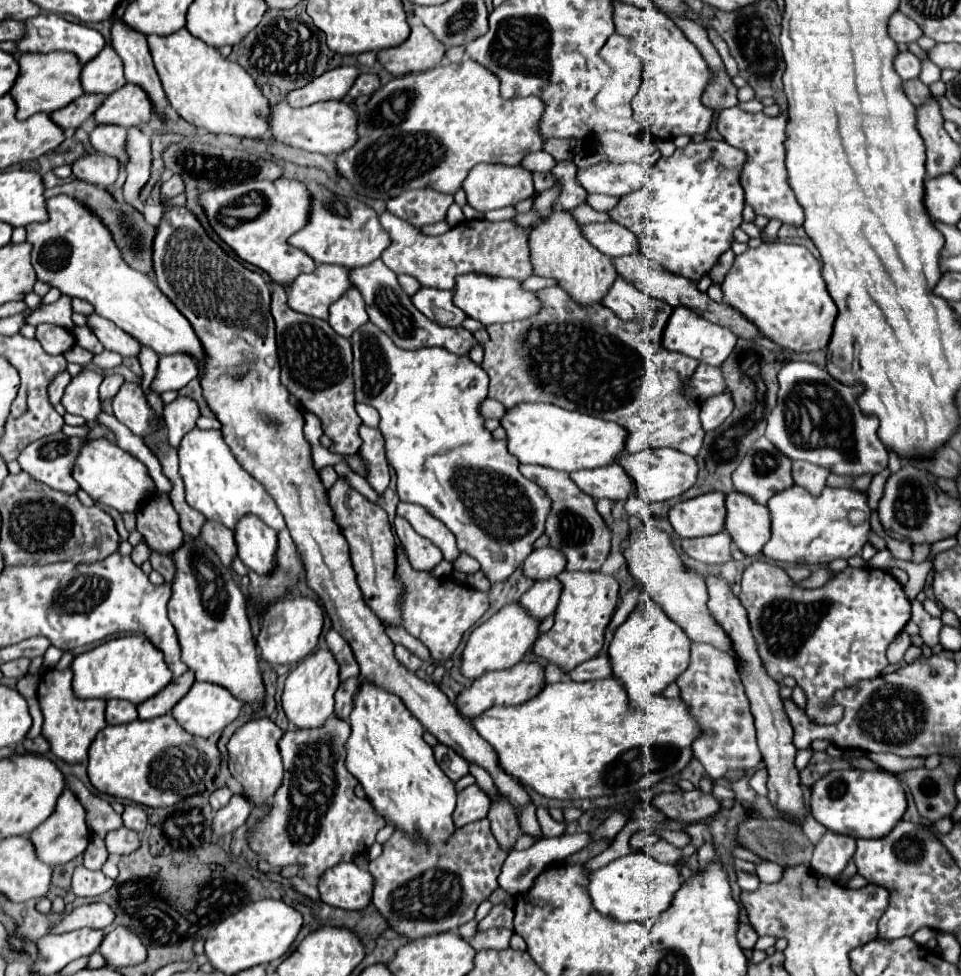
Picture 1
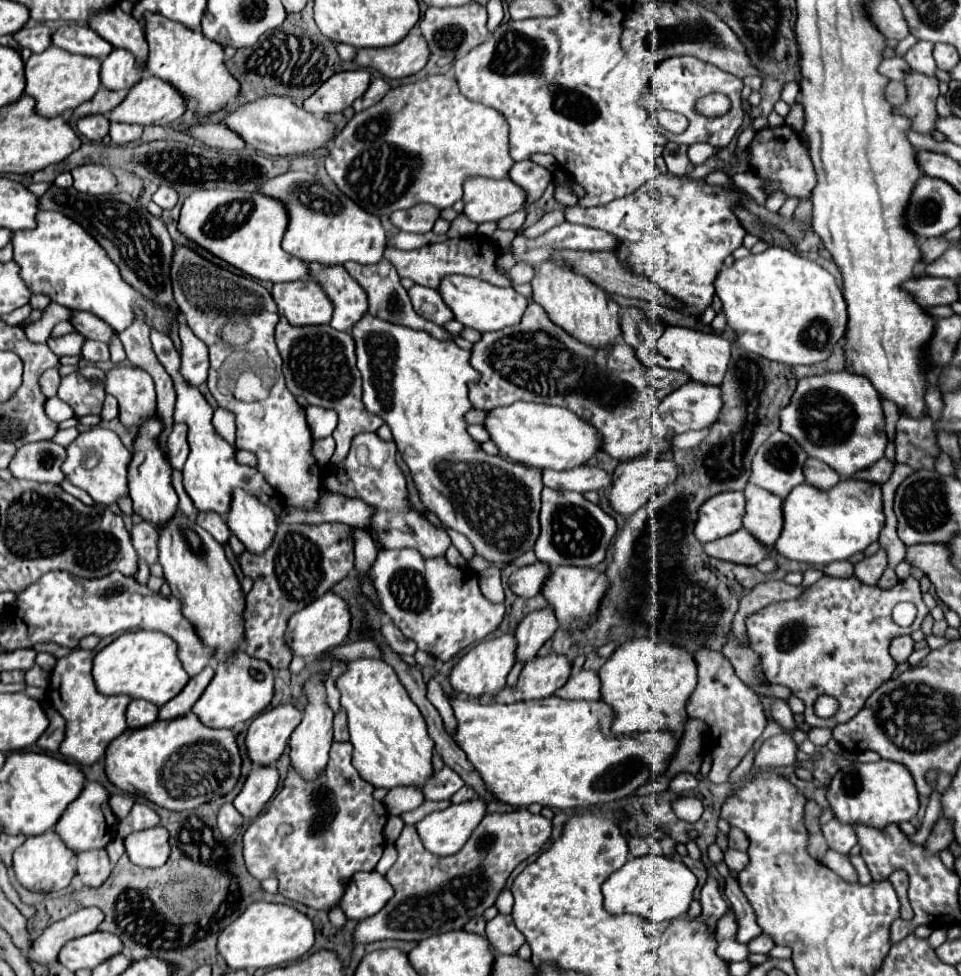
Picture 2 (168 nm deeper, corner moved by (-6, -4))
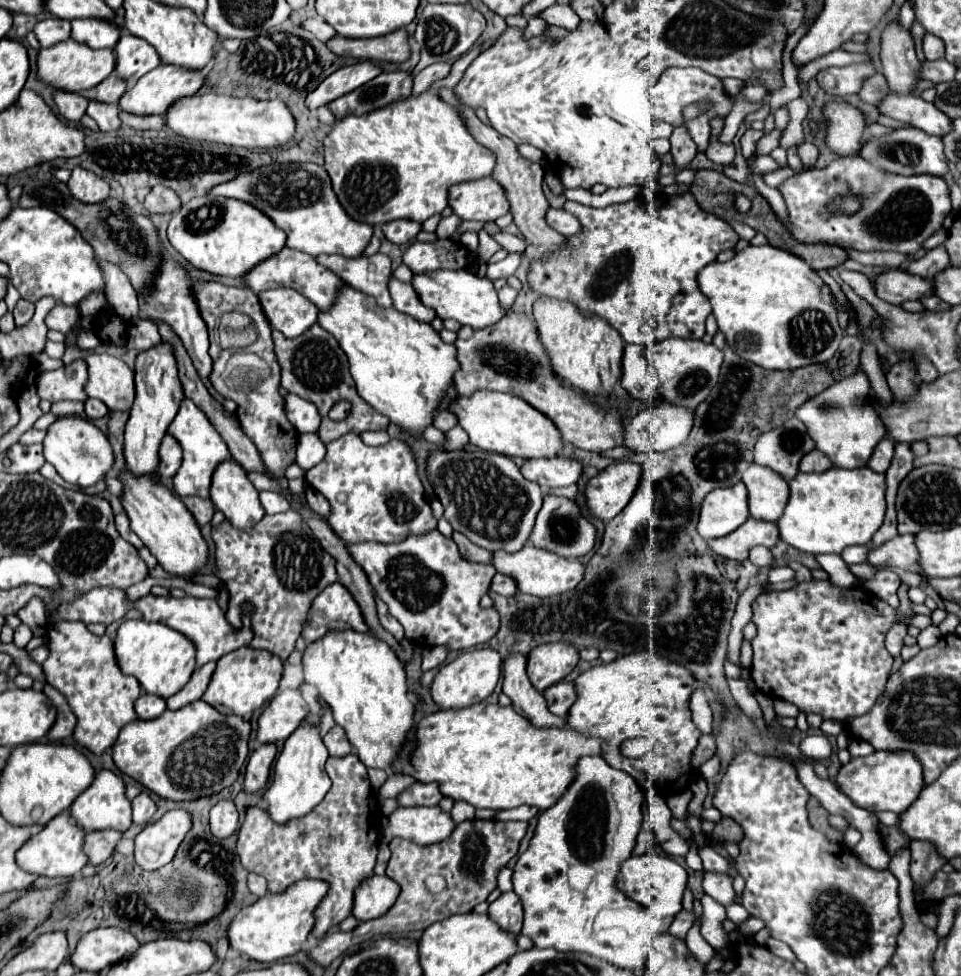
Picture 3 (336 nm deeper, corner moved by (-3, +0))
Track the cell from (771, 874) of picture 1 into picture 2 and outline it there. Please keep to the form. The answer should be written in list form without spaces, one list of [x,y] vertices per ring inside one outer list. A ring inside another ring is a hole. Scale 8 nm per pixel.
[[[728,848],[724,853],[724,862],[731,869],[737,872],[742,871],[748,864],[749,857],[747,852]]]

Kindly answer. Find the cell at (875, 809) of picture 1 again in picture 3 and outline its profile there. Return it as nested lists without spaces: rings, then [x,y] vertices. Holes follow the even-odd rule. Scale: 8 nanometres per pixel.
[[[873,751],[867,757],[857,757],[843,765],[837,775],[837,785],[841,793],[845,793],[861,809],[869,809],[873,813],[879,811],[903,813],[919,797],[925,783],[921,763],[913,757],[913,753]]]

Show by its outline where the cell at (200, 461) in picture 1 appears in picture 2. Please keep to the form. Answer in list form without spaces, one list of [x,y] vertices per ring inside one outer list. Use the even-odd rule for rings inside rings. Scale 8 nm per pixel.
[[[156,329],[150,331],[150,341],[152,341],[152,351],[156,353],[158,361],[164,365],[164,369],[168,371],[168,375],[174,381],[174,391],[176,391],[174,423],[182,421],[188,427],[190,455],[188,455],[188,461],[186,461],[186,465],[182,469],[182,483],[184,483],[184,489],[186,489],[188,497],[192,499],[194,507],[198,511],[216,511],[220,515],[226,515],[228,513],[228,505],[232,501],[232,489],[248,489],[248,493],[256,495],[278,517],[280,511],[282,511],[282,503],[284,503],[282,495],[266,483],[266,479],[258,473],[258,469],[252,469],[252,467],[246,467],[246,465],[238,465],[236,457],[234,457],[234,447],[228,445],[210,427],[212,425],[212,413],[214,413],[214,409],[202,397],[202,393],[198,391],[198,387],[190,385],[180,375],[180,355],[176,353],[172,341],[168,341],[168,337],[164,333],[156,331]]]

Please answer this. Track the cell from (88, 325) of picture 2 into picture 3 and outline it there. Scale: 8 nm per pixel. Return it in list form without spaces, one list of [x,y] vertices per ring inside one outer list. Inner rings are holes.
[[[57,303],[53,307],[53,311],[49,311],[45,323],[49,329],[55,329],[55,331],[61,331],[63,335],[67,335],[69,331],[75,329],[79,319],[81,319],[81,313],[77,307],[67,307],[67,305]]]

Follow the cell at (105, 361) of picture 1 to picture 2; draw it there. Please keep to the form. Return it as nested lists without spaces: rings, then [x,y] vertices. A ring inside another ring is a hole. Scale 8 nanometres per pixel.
[[[118,333],[112,337],[112,341],[110,341],[112,345],[110,345],[110,355],[112,355],[112,363],[114,365],[120,365],[120,363],[124,363],[126,361],[126,353],[124,353],[124,345],[122,345],[122,341],[120,341],[120,337],[118,337]]]

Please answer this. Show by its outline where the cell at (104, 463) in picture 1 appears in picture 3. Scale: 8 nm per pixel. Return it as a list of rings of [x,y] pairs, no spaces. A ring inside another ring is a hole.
[[[83,417],[57,419],[47,431],[43,447],[45,447],[45,451],[43,451],[45,459],[57,469],[57,473],[67,483],[75,483],[81,487],[97,485],[107,475],[107,471],[111,471],[111,467],[115,463],[113,449],[111,449],[107,435],[95,423],[91,423],[89,419],[83,419]]]

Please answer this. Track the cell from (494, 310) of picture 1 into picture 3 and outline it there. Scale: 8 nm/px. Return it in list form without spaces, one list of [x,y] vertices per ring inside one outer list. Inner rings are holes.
[[[433,271],[415,275],[411,285],[415,287],[421,301],[435,309],[441,319],[455,319],[461,325],[469,325],[471,329],[485,329],[501,321],[507,311],[503,309],[493,283],[485,277],[477,277],[469,271]]]

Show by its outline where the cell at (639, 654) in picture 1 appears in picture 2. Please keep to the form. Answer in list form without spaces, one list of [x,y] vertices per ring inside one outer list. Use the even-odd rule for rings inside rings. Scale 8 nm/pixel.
[[[650,639],[628,641],[618,647],[612,657],[600,667],[600,699],[612,707],[612,733],[640,733],[640,731],[670,731],[678,741],[684,733],[684,723],[690,719],[686,713],[688,699],[696,689],[696,663],[690,653],[676,645],[668,645],[668,641],[654,643]]]

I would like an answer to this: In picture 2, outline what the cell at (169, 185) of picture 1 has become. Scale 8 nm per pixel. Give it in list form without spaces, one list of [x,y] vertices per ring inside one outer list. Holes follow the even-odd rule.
[[[160,187],[154,195],[152,195],[152,201],[162,207],[162,209],[172,209],[178,201],[178,193],[172,189],[172,187]]]

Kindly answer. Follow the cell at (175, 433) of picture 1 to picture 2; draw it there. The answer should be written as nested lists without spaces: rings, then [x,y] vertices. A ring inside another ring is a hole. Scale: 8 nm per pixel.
[[[174,425],[168,435],[168,463],[180,471],[186,463],[188,453],[190,449],[186,443],[186,429],[182,425]]]

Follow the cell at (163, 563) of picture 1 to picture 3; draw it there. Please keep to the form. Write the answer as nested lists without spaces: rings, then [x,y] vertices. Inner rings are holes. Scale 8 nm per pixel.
[[[121,513],[121,515],[117,515],[115,517],[115,521],[117,521],[117,531],[121,533],[121,537],[125,539],[125,541],[129,541],[133,547],[137,547],[137,549],[141,549],[143,547],[143,543],[141,543],[141,539],[131,531],[131,525],[129,525],[129,517],[125,515],[125,513]]]

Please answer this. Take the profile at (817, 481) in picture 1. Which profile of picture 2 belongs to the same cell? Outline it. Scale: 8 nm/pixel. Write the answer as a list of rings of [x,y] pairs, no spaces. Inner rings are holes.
[[[812,457],[806,459],[804,477],[806,477],[806,483],[810,483],[818,489],[830,489],[832,485],[836,485],[840,481],[840,475],[832,467],[828,467],[826,463],[812,459]]]

